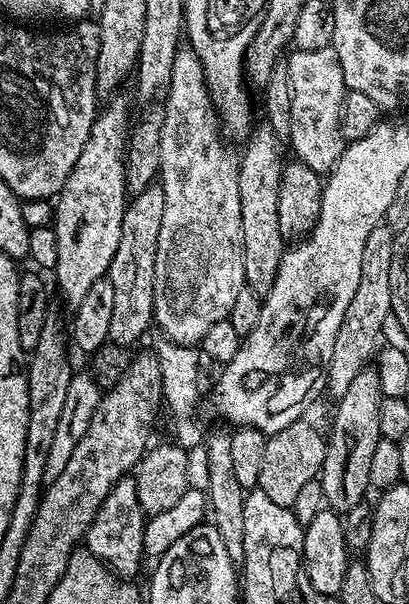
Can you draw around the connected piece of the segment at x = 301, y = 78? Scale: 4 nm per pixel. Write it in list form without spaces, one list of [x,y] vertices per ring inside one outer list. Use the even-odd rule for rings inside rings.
[[[332,45],[316,50],[292,49],[286,59],[291,85],[291,137],[294,157],[309,168],[330,172],[343,154],[345,139],[341,132],[343,101],[348,88],[341,72],[341,60]],[[291,54],[291,58],[290,58]]]

